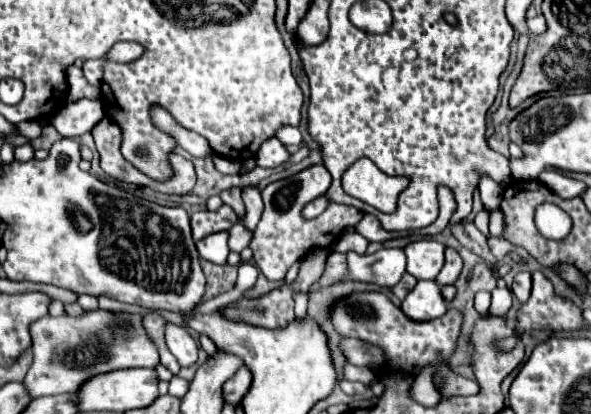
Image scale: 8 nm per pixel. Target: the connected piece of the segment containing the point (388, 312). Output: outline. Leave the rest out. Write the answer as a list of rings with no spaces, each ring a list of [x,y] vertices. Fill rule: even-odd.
[[[361,291],[335,301],[329,309],[329,317],[335,331],[339,331],[341,335],[367,341],[369,345],[375,345],[383,351],[383,363],[369,365],[373,373],[401,373],[417,377],[423,367],[435,365],[437,371],[433,375],[433,383],[443,397],[469,397],[479,393],[477,381],[469,381],[453,373],[449,363],[445,361],[455,353],[457,347],[457,339],[463,325],[461,311],[449,309],[443,317],[437,317],[435,321],[411,321],[401,311],[401,307],[397,307],[387,295],[377,291]]]

